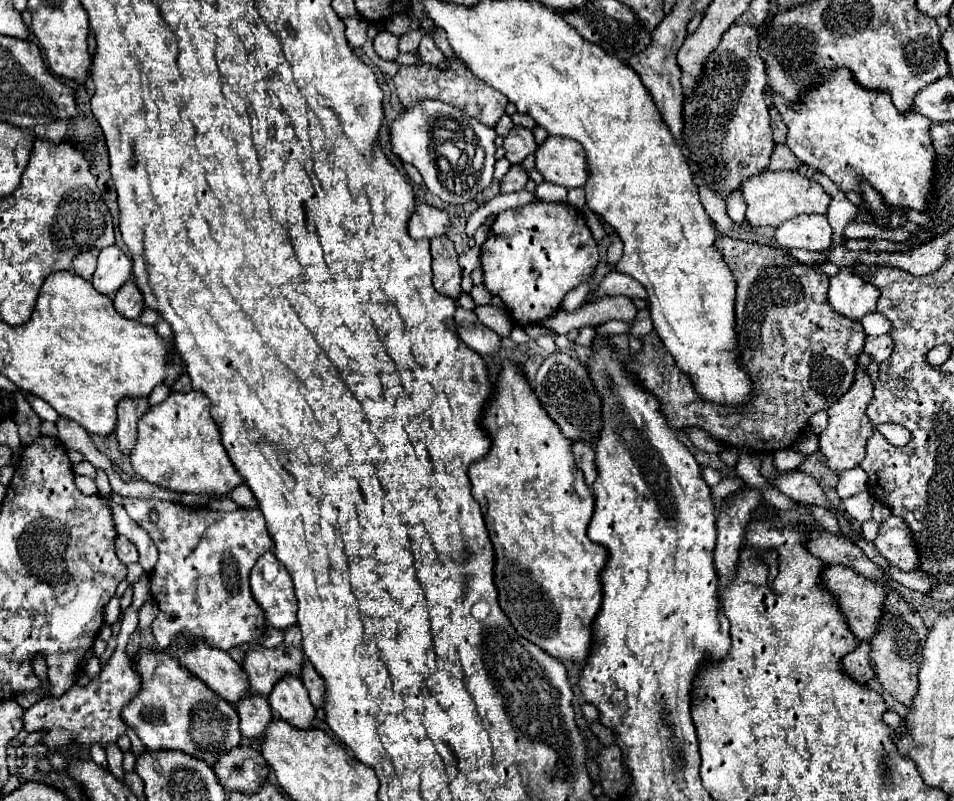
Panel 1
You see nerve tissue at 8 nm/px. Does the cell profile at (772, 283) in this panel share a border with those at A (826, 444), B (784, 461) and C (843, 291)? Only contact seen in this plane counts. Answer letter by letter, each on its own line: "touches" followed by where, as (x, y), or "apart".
A: touches (846, 391)
B: touches (779, 449)
C: touches (835, 308)

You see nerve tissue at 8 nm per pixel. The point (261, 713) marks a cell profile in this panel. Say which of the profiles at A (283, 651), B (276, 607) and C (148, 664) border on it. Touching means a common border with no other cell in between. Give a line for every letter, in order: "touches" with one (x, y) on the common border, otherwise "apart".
A: touches (259, 695)
B: apart
C: touches (238, 721)

